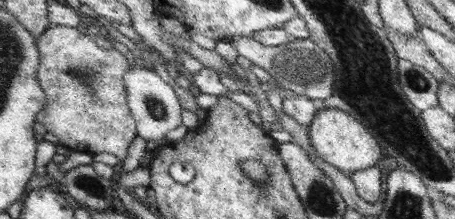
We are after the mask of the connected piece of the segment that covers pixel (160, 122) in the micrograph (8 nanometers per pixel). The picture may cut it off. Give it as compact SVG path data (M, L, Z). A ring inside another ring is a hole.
M136 63L132 64L132 69L128 70L125 77L126 92L129 94L131 113L139 122L139 134L142 139L148 141L159 141L166 137L168 131L176 129L182 123L182 109L178 103L176 93L172 91L172 86L165 80L162 70L150 70Z

